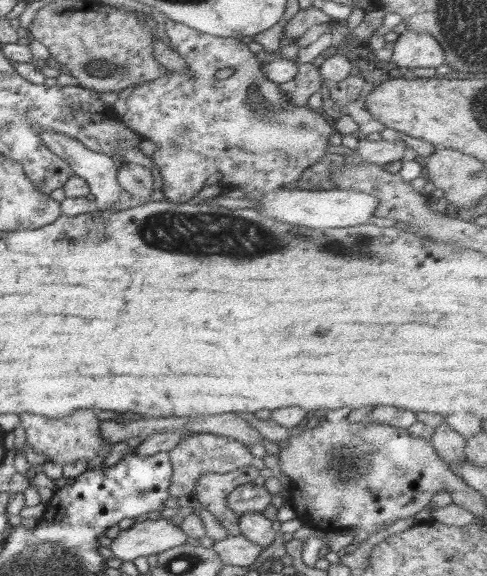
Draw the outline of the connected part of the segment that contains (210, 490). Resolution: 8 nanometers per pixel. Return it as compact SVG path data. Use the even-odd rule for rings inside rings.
M253 466L236 469L226 474L204 473L196 481L193 495L204 509L210 511L227 529L229 536L240 533L237 515L228 505L227 497L238 485L261 480L259 470Z

